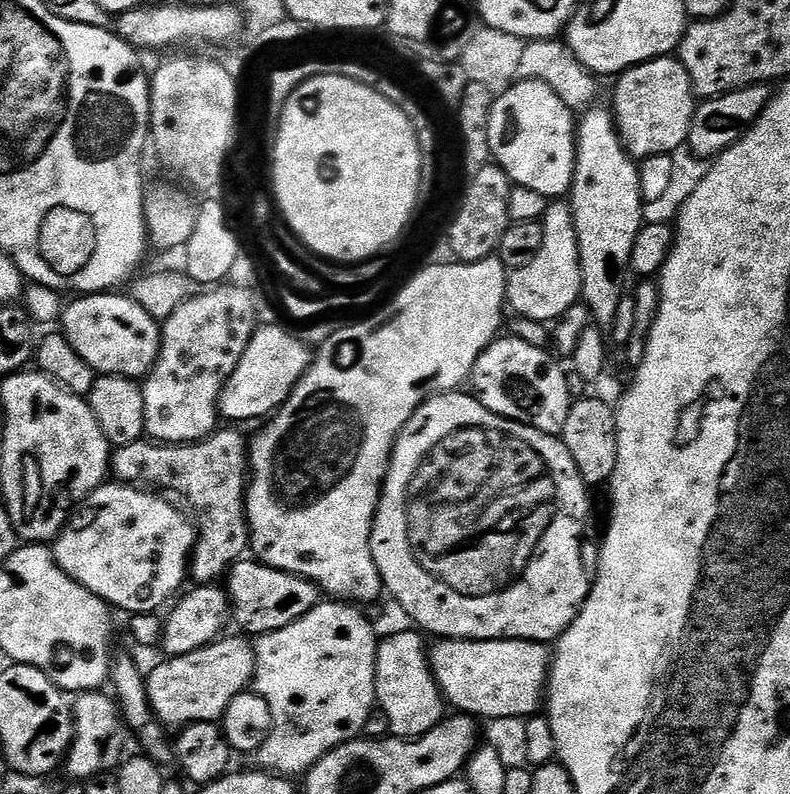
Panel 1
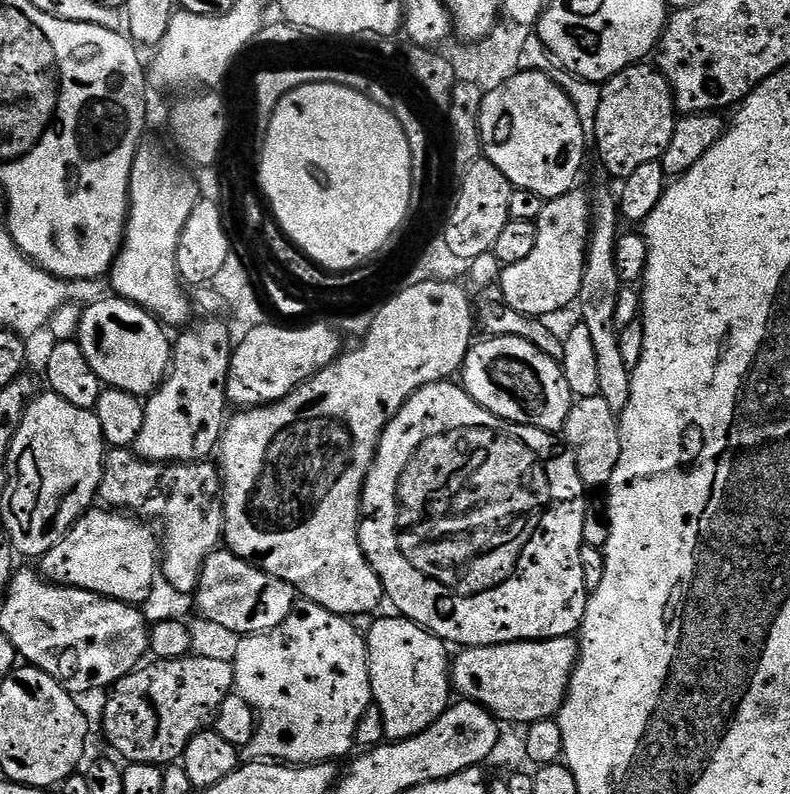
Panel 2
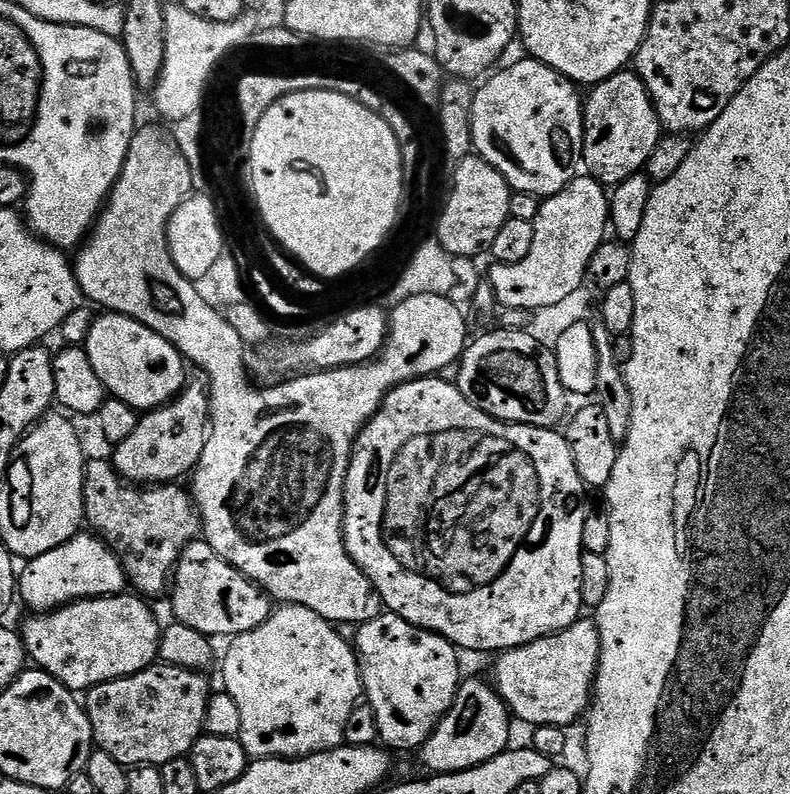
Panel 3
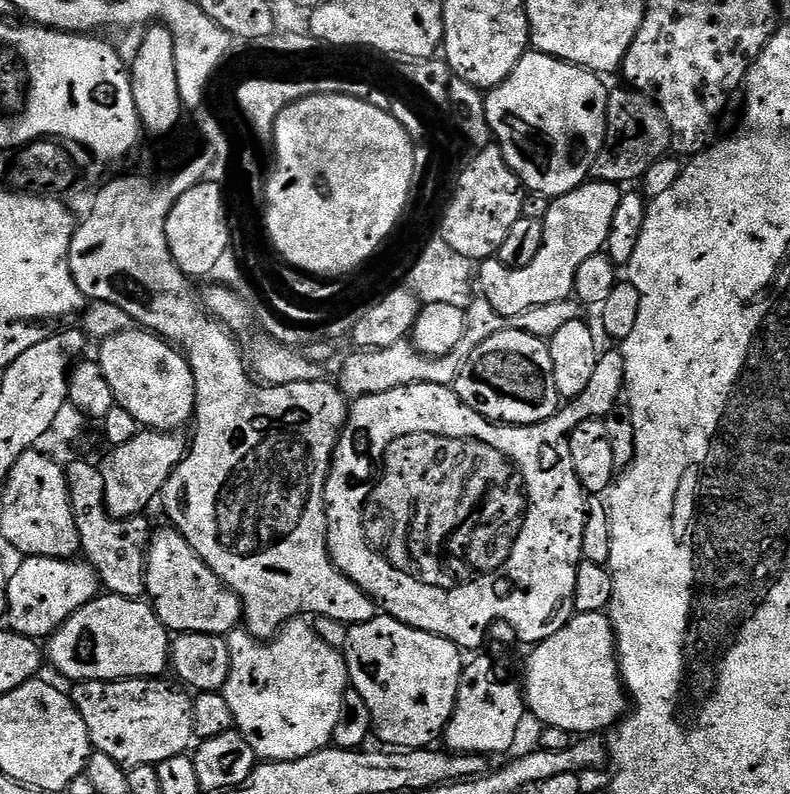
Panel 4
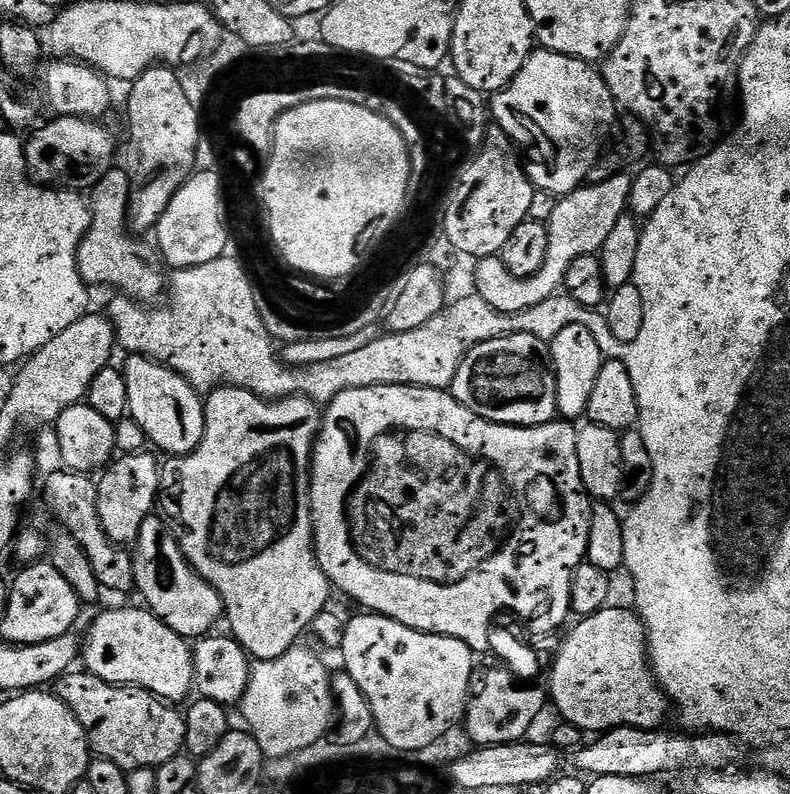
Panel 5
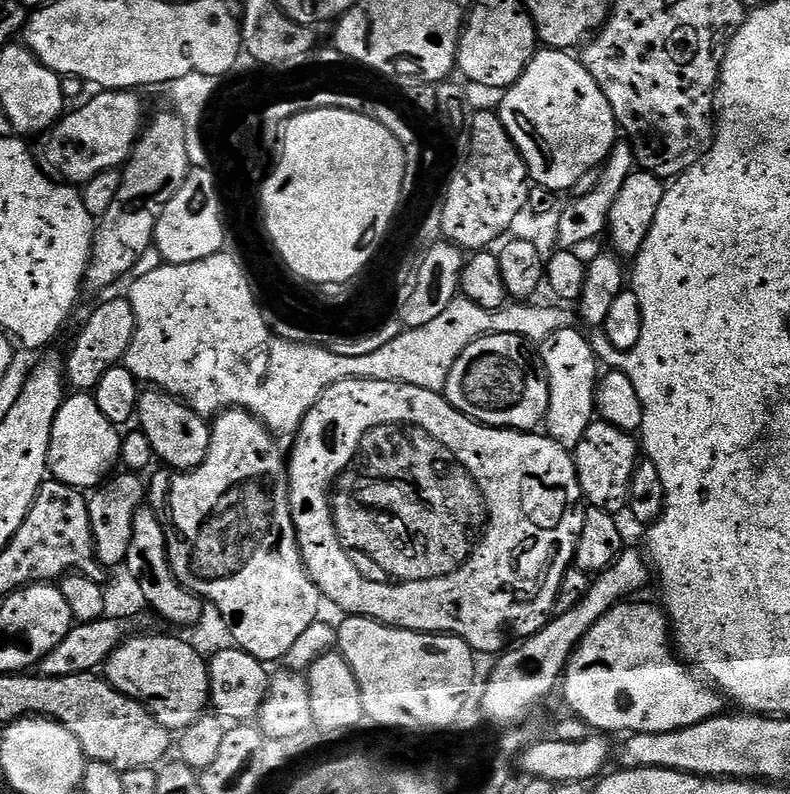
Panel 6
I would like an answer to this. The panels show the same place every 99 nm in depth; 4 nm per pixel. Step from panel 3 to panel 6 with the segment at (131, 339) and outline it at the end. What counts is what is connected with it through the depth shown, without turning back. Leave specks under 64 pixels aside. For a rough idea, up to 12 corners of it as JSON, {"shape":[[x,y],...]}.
{"shape":[[141,391],[139,431],[155,459],[177,472],[197,468],[209,421],[175,396]]}

